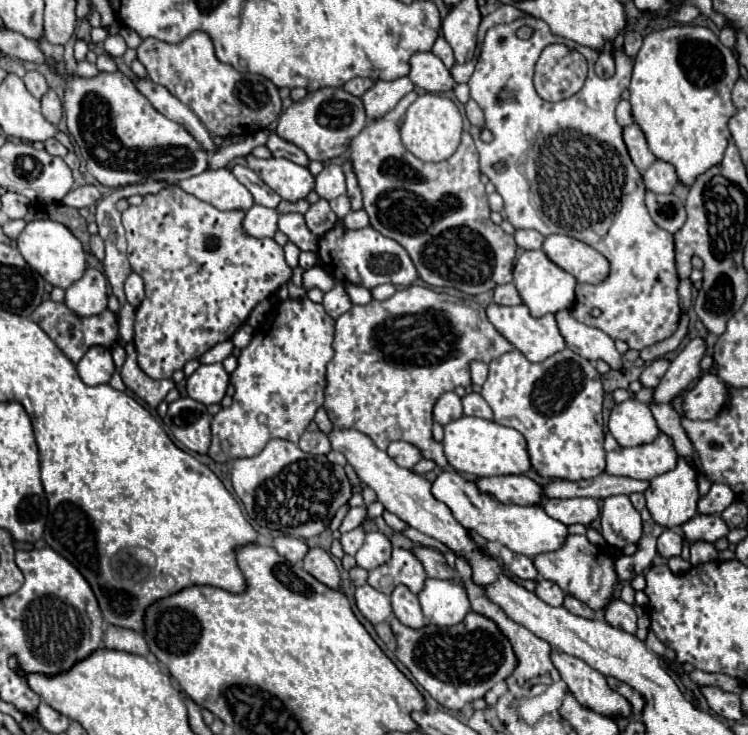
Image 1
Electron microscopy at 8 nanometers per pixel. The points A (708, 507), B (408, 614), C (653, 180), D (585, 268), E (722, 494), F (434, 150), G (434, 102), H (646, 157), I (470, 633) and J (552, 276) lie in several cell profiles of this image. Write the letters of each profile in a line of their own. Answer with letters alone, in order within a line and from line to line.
A E
B
C
D
F G
H
I
J

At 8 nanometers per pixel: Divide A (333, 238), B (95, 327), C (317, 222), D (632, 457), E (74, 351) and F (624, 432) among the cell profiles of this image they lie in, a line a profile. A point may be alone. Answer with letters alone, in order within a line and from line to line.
A
B E
C
D
F

